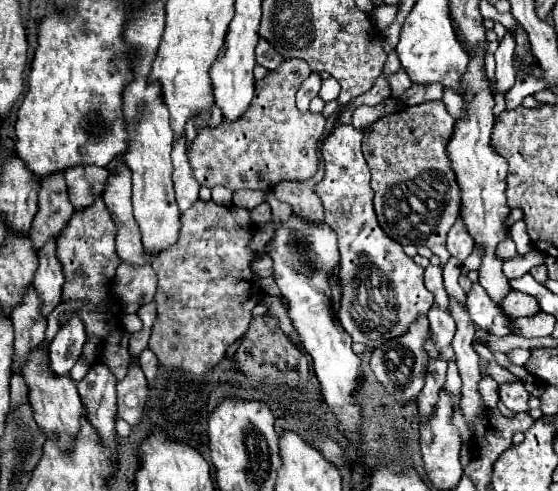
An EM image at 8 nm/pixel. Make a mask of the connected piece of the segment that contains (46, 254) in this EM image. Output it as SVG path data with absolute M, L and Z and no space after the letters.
M57 239L47 241L39 249L39 267L33 279L33 285L43 301L43 317L47 317L61 303L61 285L63 285L63 269L57 259Z

